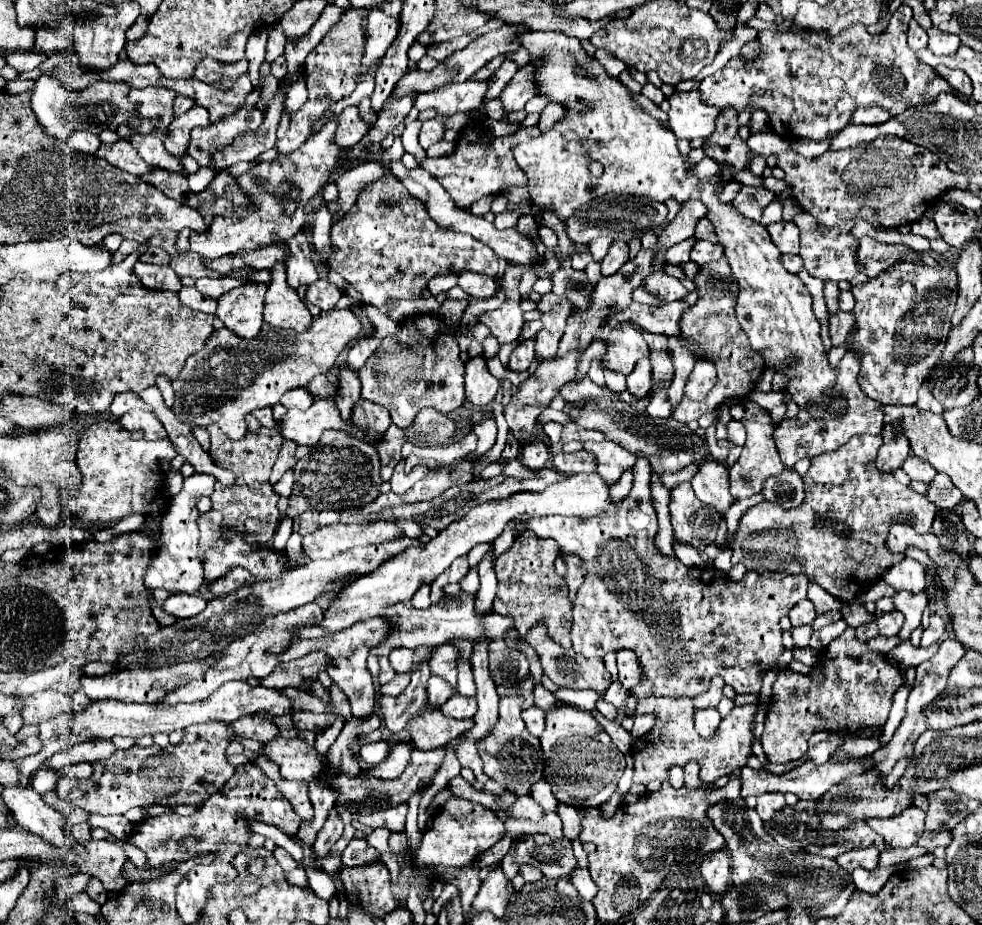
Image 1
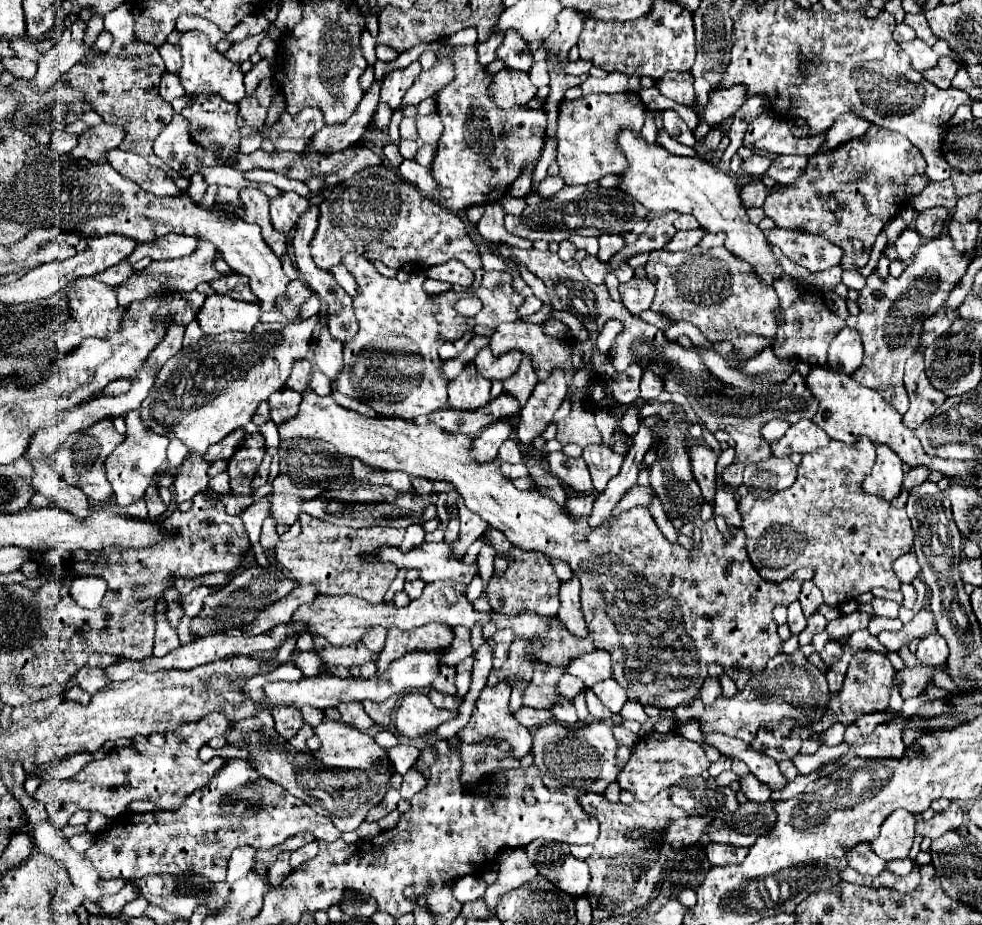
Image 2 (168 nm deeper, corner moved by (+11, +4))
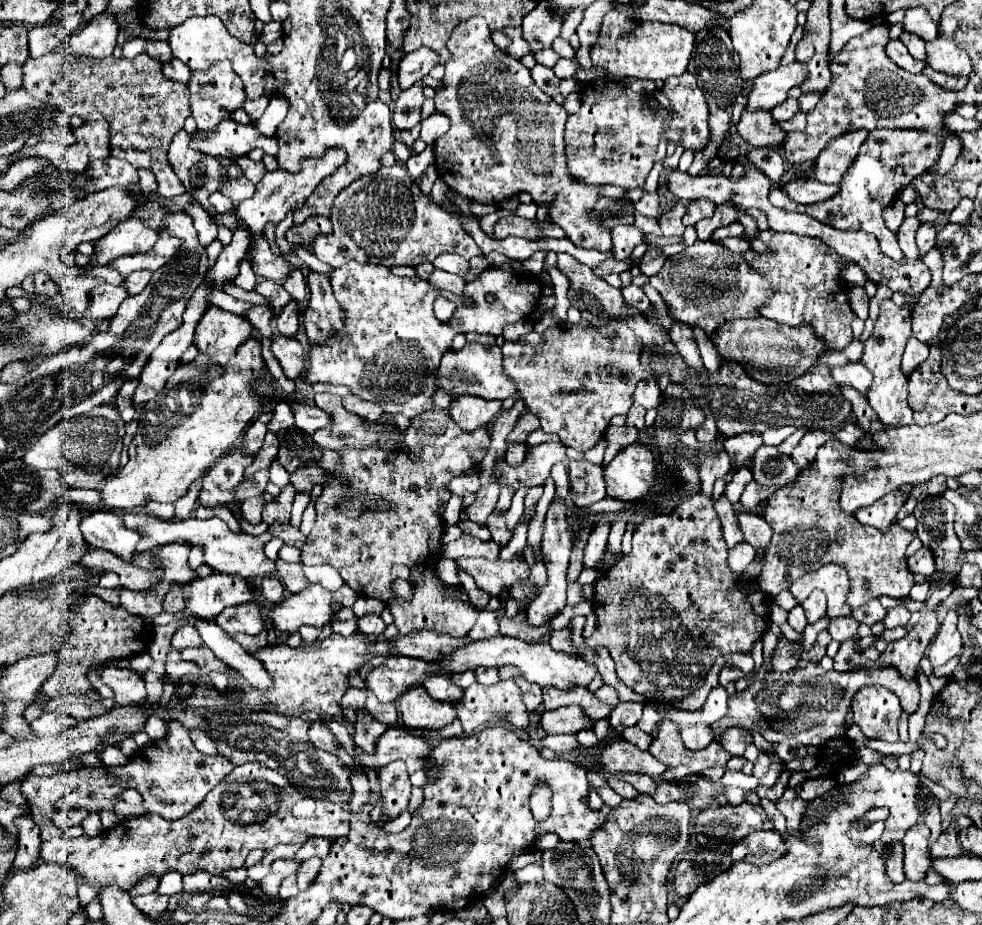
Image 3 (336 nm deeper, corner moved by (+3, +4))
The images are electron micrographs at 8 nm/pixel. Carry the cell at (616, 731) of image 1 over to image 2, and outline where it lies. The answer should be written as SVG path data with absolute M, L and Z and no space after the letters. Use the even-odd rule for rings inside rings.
M613 727L613 735L615 735L615 739L617 739L617 743L621 747L629 747L631 749L637 743L637 735L627 731L625 727Z

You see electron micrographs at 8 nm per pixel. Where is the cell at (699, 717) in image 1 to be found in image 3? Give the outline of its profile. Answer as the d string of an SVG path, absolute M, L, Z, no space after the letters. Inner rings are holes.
M785 787L783 795L777 801L777 809L787 817L787 829L795 831L795 835L799 833L799 819L805 811L805 801L797 795L797 791L793 787Z

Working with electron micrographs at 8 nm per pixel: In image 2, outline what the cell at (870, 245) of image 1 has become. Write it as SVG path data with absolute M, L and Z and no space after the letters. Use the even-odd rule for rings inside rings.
M905 229L903 235L897 239L897 253L899 253L899 259L901 261L911 261L917 247L921 245L921 235L913 229Z

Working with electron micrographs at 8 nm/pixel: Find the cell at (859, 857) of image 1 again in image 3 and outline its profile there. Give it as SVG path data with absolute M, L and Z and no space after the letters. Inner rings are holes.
M901 843L891 845L885 849L885 871L893 883L901 883L905 879L903 875L903 847Z

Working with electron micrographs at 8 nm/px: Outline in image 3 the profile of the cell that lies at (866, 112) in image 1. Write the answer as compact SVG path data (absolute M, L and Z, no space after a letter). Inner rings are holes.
M865 129L841 133L837 139L829 141L831 145L827 145L825 151L819 153L813 169L801 173L801 177L817 179L821 183L839 183L839 179L843 177L843 171L847 171L847 167L853 163L865 139L867 139Z

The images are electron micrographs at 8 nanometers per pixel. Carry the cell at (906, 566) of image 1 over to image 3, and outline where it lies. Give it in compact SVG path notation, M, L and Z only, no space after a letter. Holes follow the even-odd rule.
M921 547L915 555L911 555L907 559L907 565L911 573L921 573L925 577L931 577L935 573L935 559L931 559L931 551L927 551L927 547Z

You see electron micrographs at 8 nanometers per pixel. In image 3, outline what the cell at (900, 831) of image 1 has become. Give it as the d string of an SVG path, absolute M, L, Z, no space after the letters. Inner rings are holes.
M919 823L905 831L901 843L903 843L903 863L905 863L905 877L911 881L921 881L923 875L929 871L929 851L927 851L927 841L929 841L929 827Z

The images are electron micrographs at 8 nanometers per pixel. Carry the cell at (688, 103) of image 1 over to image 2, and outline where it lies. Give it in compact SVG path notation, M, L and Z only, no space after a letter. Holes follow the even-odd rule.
M739 85L739 87L731 87L731 89L717 89L709 93L709 105L707 111L703 113L701 121L715 125L721 123L729 117L735 115L737 109L741 109L741 105L747 101L747 87Z

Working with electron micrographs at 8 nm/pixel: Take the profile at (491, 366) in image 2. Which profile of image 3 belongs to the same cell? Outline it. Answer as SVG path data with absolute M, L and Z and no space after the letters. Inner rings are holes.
M467 343L461 351L447 351L441 359L441 377L437 385L453 395L471 393L485 399L507 399L517 393L517 385L513 379L505 375L501 348L497 345L481 345L481 343Z

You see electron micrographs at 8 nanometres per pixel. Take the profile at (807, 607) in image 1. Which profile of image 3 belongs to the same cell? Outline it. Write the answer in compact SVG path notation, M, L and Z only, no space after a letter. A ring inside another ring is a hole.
M797 605L791 613L789 613L789 619L787 619L787 623L795 629L795 631L799 631L799 633L803 633L803 629L809 625L807 623L807 619L805 619L805 611L803 611L803 607L801 605Z

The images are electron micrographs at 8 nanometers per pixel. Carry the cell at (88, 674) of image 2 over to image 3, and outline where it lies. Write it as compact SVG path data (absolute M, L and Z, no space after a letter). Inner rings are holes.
M115 667L105 669L105 685L109 685L115 693L113 695L115 705L129 705L147 697L145 683L129 675L125 669L115 669Z

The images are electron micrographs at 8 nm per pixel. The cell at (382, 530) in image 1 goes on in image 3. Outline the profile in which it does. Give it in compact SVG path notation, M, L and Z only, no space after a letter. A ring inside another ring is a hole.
M431 409L411 421L409 429L403 433L403 439L411 443L411 455L393 455L379 449L341 451L341 463L333 471L337 479L325 485L323 493L315 501L316 521L301 549L301 563L333 565L341 573L345 585L349 585L353 591L389 603L401 635L433 629L437 633L447 633L461 639L475 625L479 613L459 601L443 599L443 583L437 577L436 562L431 554L434 554L432 547L439 543L445 531L445 525L441 523L441 503L445 507L451 497L447 483L451 477L483 459L491 441L491 423L475 431L463 431L451 419L447 409ZM343 479L349 479L353 493L367 491L369 495L383 497L393 505L393 509L383 513L365 513L359 519L345 517L335 507L335 503L341 499L341 489L347 489ZM395 579L405 579L411 583L411 601L393 599L391 583Z

